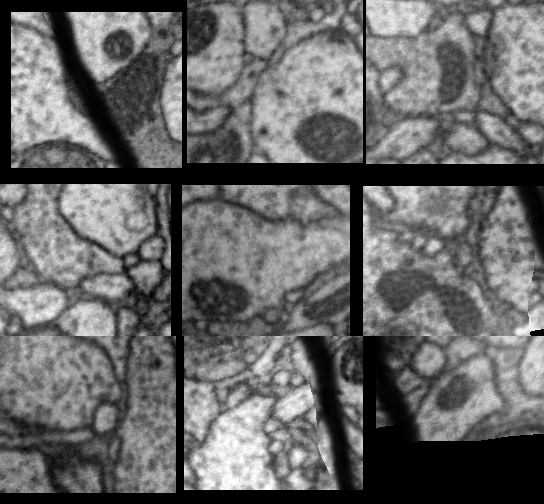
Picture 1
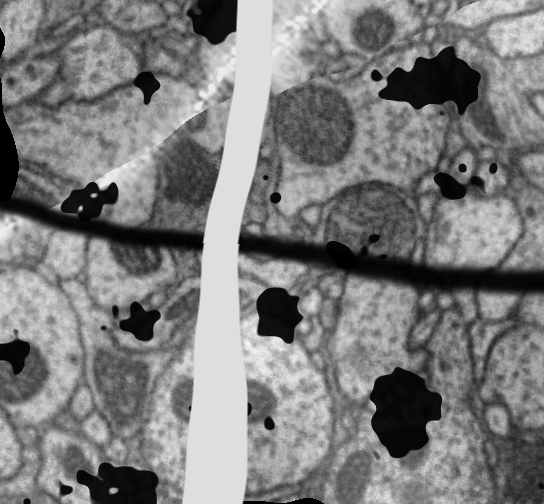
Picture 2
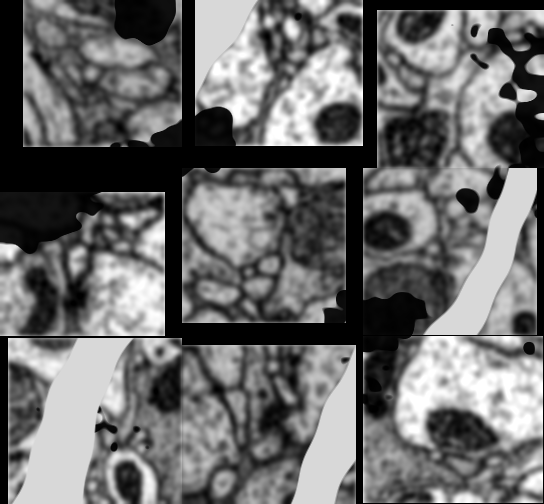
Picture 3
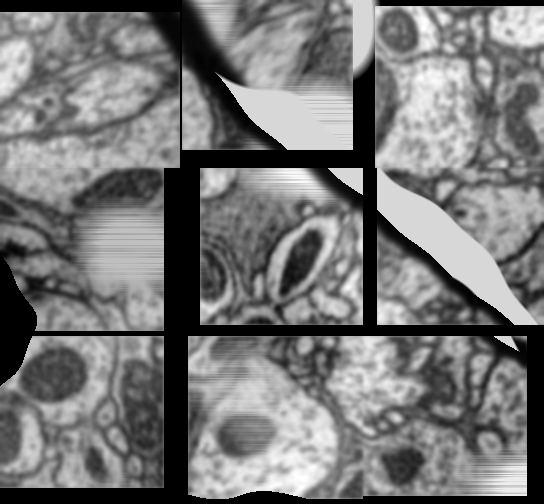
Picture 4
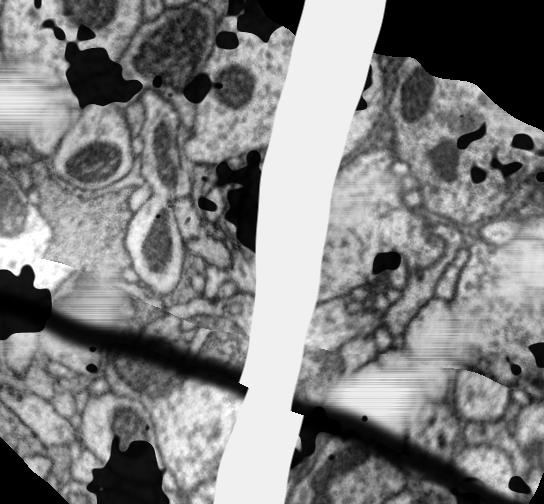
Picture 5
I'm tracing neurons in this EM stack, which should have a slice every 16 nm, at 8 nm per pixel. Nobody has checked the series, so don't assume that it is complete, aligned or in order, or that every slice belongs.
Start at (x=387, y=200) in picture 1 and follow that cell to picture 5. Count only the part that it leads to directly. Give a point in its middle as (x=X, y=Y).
(x=397, y=275)

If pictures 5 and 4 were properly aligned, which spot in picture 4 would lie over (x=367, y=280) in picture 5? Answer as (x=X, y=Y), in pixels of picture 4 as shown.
(x=390, y=341)

